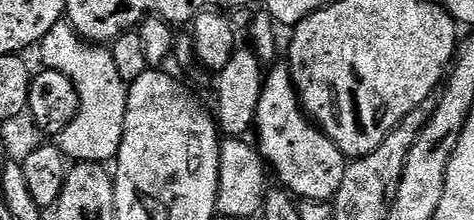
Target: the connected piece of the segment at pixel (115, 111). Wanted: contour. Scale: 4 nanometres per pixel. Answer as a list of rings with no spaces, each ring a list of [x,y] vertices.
[[[61,22],[39,40],[38,52],[39,64],[43,68],[59,71],[71,80],[76,90],[78,108],[75,119],[57,135],[57,145],[63,155],[71,162],[83,161],[102,166],[114,161],[125,122],[128,81],[123,80],[117,71],[110,47],[92,44],[77,35],[70,24]]]

